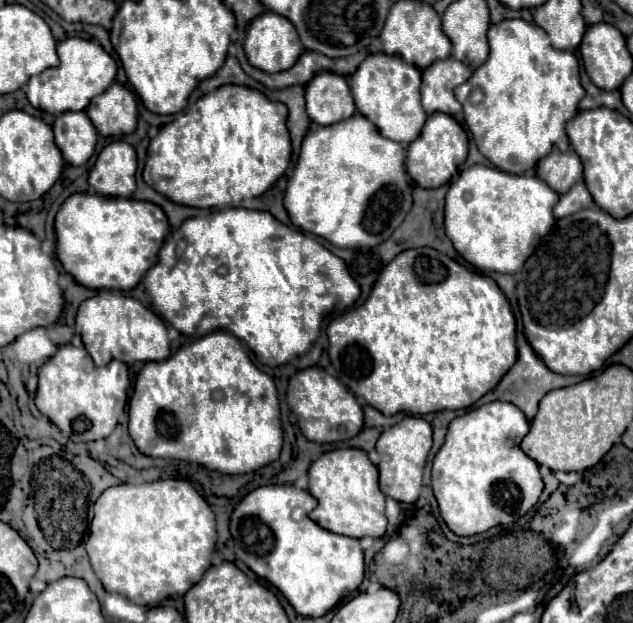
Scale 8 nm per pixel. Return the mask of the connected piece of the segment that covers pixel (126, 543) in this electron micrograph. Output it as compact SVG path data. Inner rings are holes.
M164 479L142 485L120 483L106 489L94 505L94 519L90 523L90 537L86 551L94 573L108 593L120 593L136 605L154 607L164 597L184 595L194 587L204 571L210 567L210 555L216 545L216 521L208 503L184 479Z

